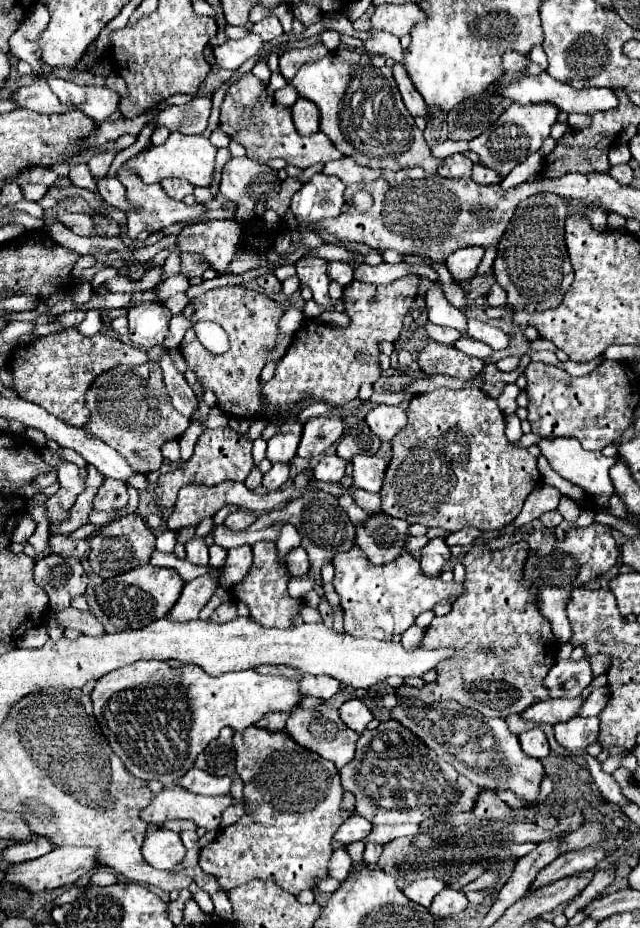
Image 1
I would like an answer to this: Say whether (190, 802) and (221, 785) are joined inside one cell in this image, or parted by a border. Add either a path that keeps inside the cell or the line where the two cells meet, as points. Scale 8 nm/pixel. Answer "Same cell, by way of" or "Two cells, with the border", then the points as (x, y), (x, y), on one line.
Two cells, with the border (179, 784), (182, 787), (184, 787), (185, 790), (200, 795), (218, 796), (230, 794)

